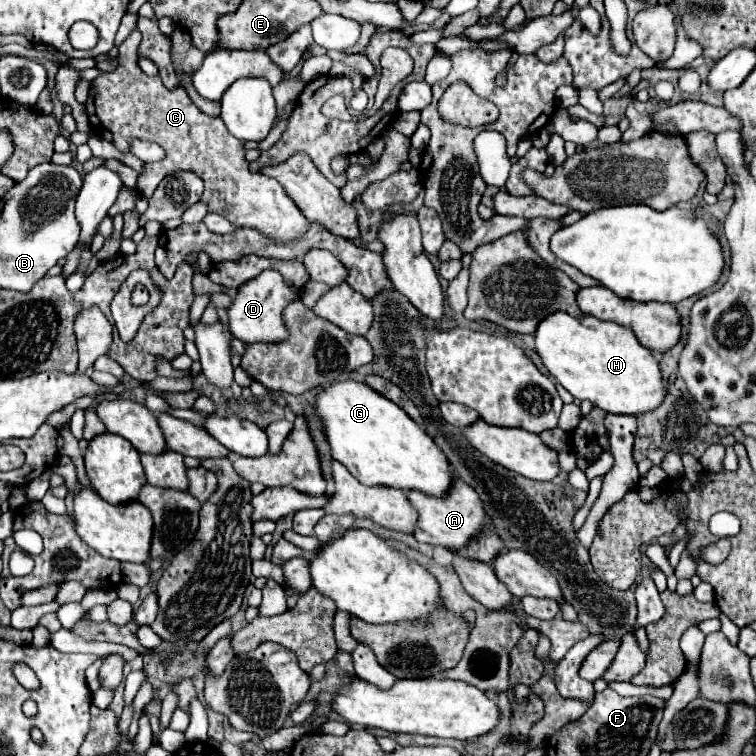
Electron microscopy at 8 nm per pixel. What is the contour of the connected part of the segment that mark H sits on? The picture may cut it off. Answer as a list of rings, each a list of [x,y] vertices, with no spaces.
[[[566,312],[548,314],[536,328],[536,352],[548,372],[574,398],[590,400],[610,414],[642,414],[664,400],[664,382],[656,358],[644,348],[632,330],[596,320],[594,316],[574,318]]]

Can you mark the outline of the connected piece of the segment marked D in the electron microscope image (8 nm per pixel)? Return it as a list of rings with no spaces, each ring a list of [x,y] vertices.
[[[264,270],[264,274],[244,282],[228,306],[228,328],[232,336],[244,344],[276,340],[282,342],[286,338],[286,330],[280,314],[284,310],[284,304],[288,304],[292,298],[296,298],[296,294],[284,284],[282,276],[276,270]]]

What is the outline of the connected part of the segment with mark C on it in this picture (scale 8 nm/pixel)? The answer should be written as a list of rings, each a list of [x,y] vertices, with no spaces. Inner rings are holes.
[[[120,56],[114,72],[104,72],[90,82],[86,108],[90,112],[92,132],[112,142],[120,152],[130,152],[130,144],[136,138],[156,142],[166,150],[164,160],[144,164],[138,174],[136,192],[140,196],[150,198],[160,180],[172,170],[192,170],[206,184],[200,202],[208,206],[208,212],[220,214],[242,228],[258,228],[276,242],[290,242],[308,228],[308,220],[284,188],[276,180],[250,170],[244,142],[226,130],[220,116],[204,114],[182,86],[168,90],[160,78],[150,78],[142,70],[136,70],[134,56]]]

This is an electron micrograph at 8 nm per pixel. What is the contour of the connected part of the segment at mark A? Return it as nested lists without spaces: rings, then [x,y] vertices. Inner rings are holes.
[[[460,478],[452,480],[452,484],[444,496],[428,496],[420,490],[406,490],[406,498],[412,504],[412,508],[418,512],[418,522],[414,528],[414,538],[418,542],[444,546],[450,550],[460,550],[488,522],[488,516],[482,508],[482,502],[480,502],[476,490],[472,490]]]

